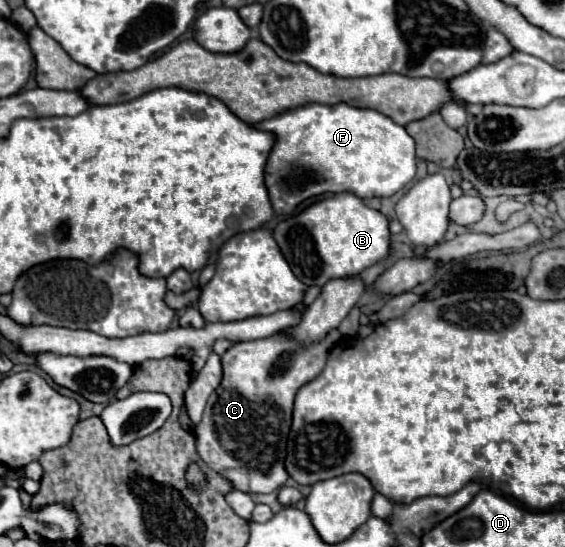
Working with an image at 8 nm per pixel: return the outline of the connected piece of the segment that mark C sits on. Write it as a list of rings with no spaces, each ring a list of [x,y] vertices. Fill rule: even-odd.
[[[332,330],[328,338],[324,338],[322,342],[312,346],[302,346],[300,342],[292,340],[290,334],[276,334],[264,340],[232,344],[224,352],[222,356],[224,380],[218,386],[218,390],[210,396],[204,416],[200,424],[194,428],[194,438],[196,438],[198,456],[222,478],[226,478],[232,488],[246,494],[270,494],[288,480],[284,460],[286,460],[288,432],[292,424],[294,396],[306,382],[314,380],[322,372],[326,356],[338,338],[340,332]]]

